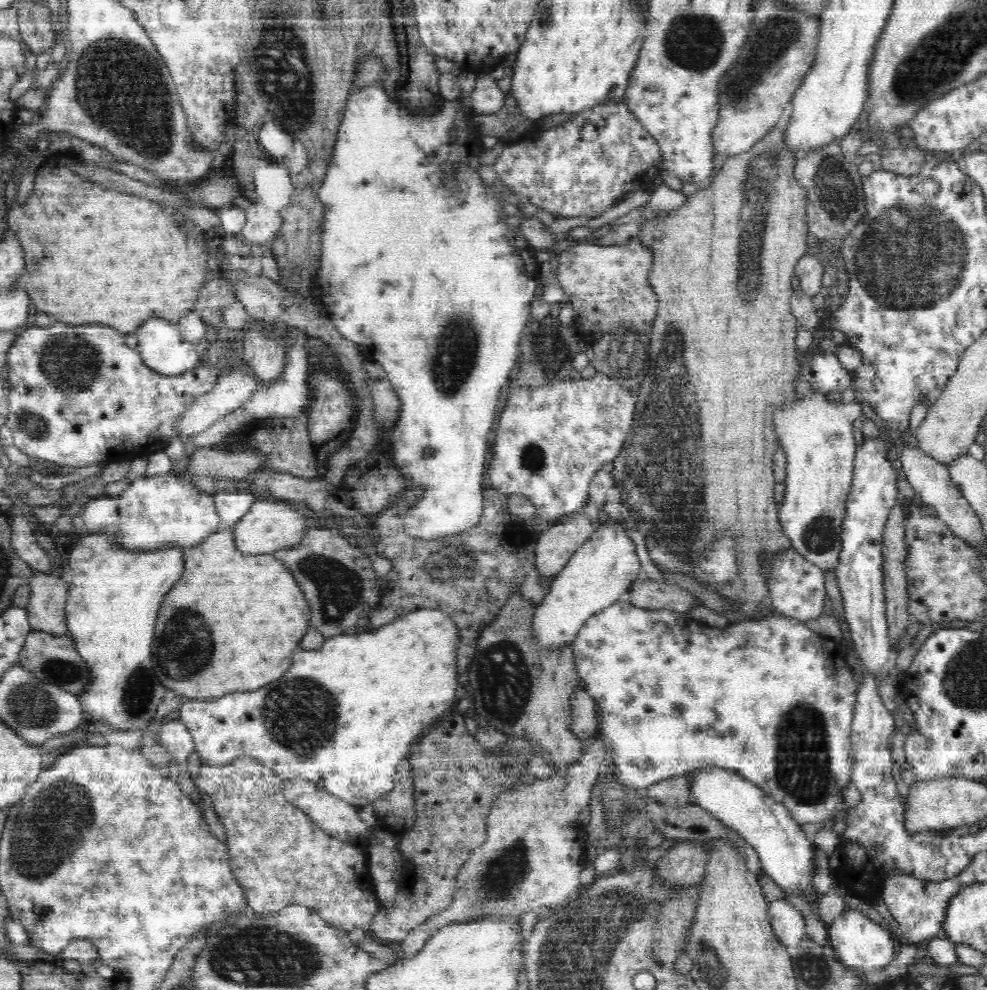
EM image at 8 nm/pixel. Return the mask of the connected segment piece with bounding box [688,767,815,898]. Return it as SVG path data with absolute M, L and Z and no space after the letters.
M706 767L694 771L688 775L688 779L691 783L690 802L705 808L714 818L739 832L760 857L763 872L780 886L785 896L792 896L792 892L799 892L800 898L808 896L815 873L812 870L815 858L813 841L783 804L764 794L760 787L746 780L740 773L726 768Z

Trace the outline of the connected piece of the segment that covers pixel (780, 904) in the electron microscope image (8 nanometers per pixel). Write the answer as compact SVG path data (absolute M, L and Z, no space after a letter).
M785 897L768 903L767 919L771 921L772 930L782 944L800 944L805 938L804 917Z

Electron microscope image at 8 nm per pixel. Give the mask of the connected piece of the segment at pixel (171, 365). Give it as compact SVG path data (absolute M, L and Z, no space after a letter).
M146 320L135 334L142 362L160 375L178 376L202 361L194 349L195 344L185 341L178 326L168 320Z

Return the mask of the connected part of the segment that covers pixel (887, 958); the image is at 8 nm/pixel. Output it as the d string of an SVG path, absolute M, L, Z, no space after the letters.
M848 908L840 916L827 924L828 944L833 948L834 958L848 970L856 974L864 972L874 973L888 966L895 957L898 941L895 935L890 935L890 929L885 923L877 923L868 919L861 911Z

